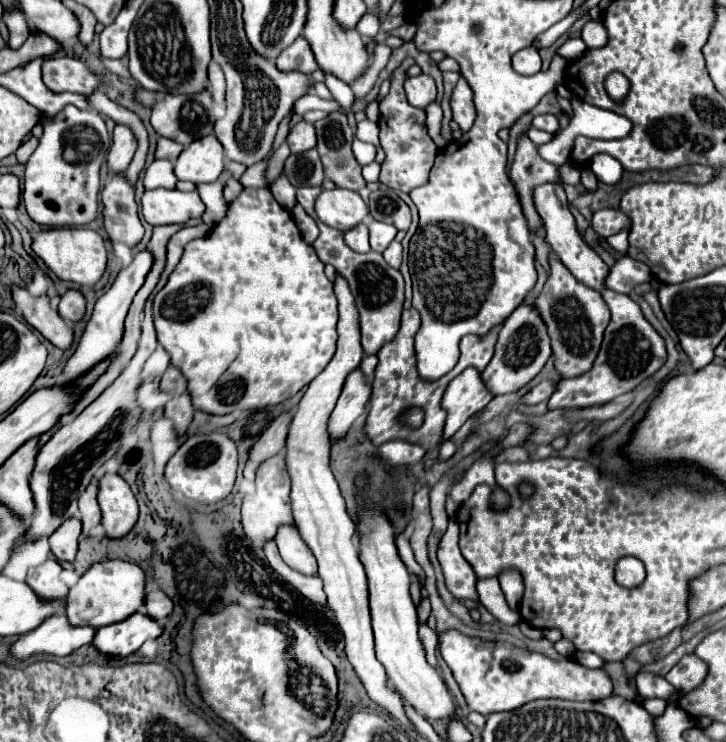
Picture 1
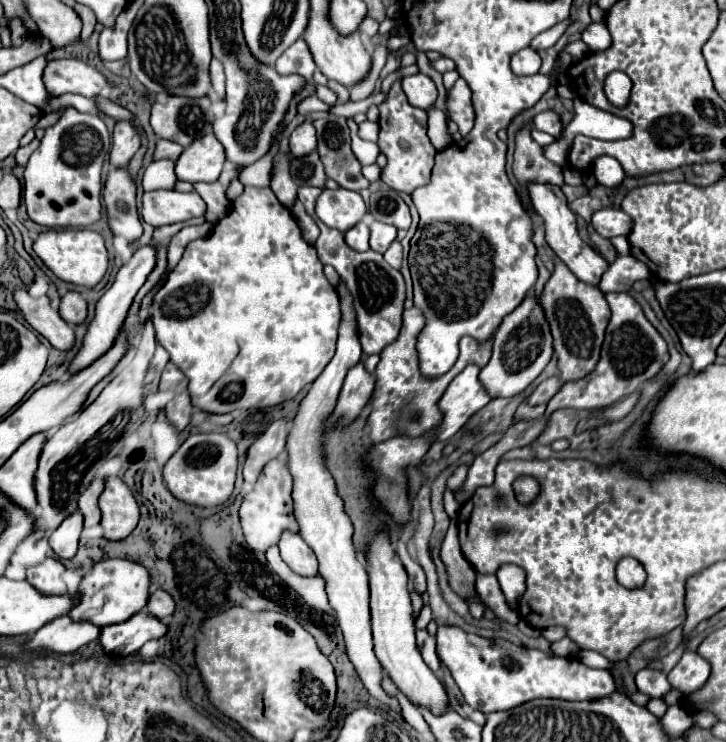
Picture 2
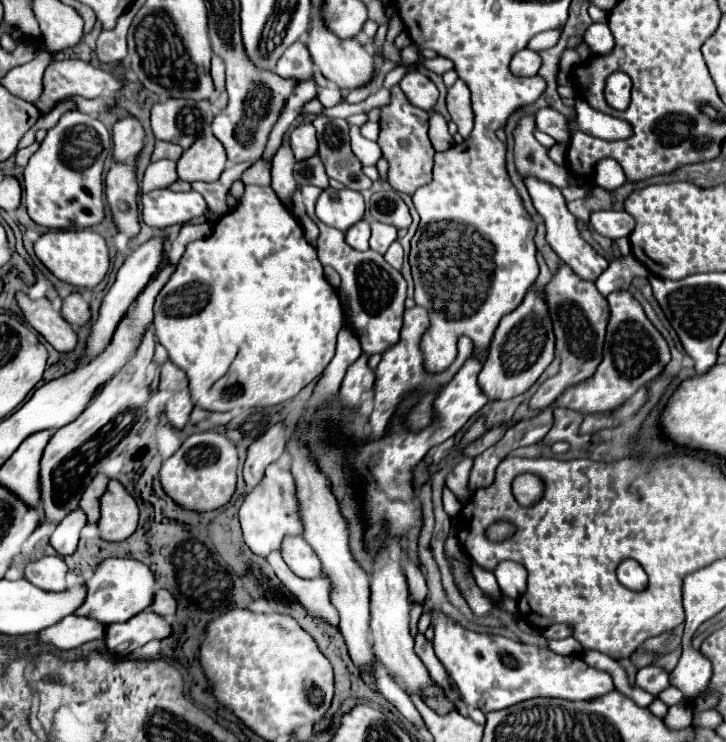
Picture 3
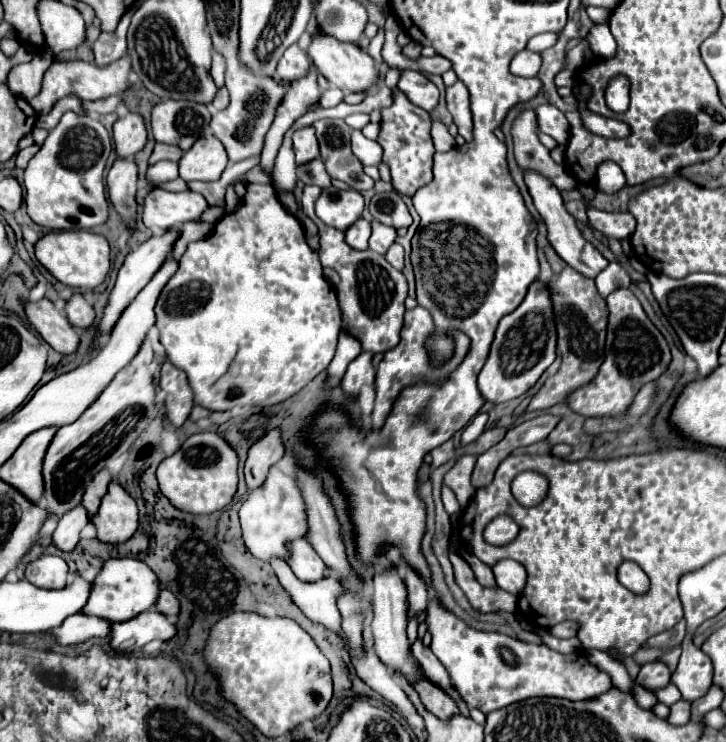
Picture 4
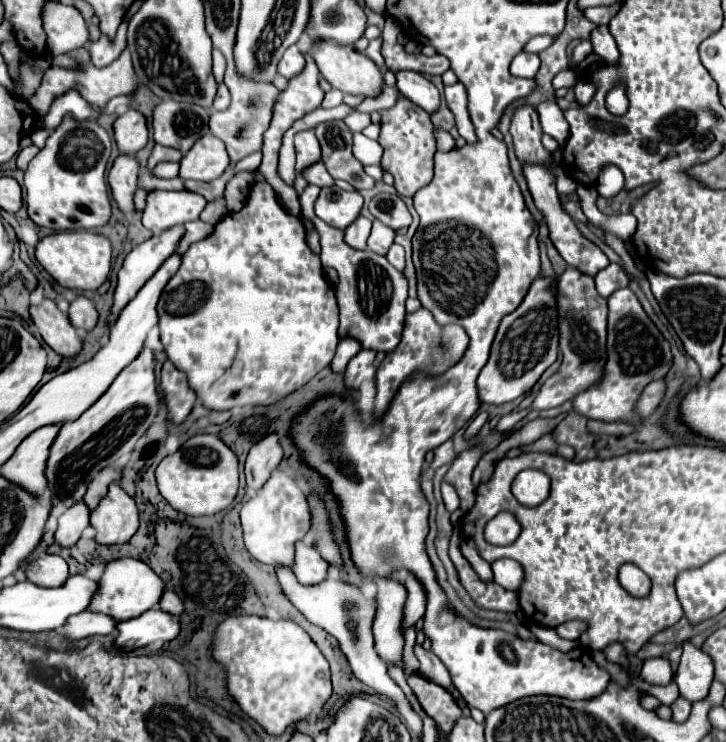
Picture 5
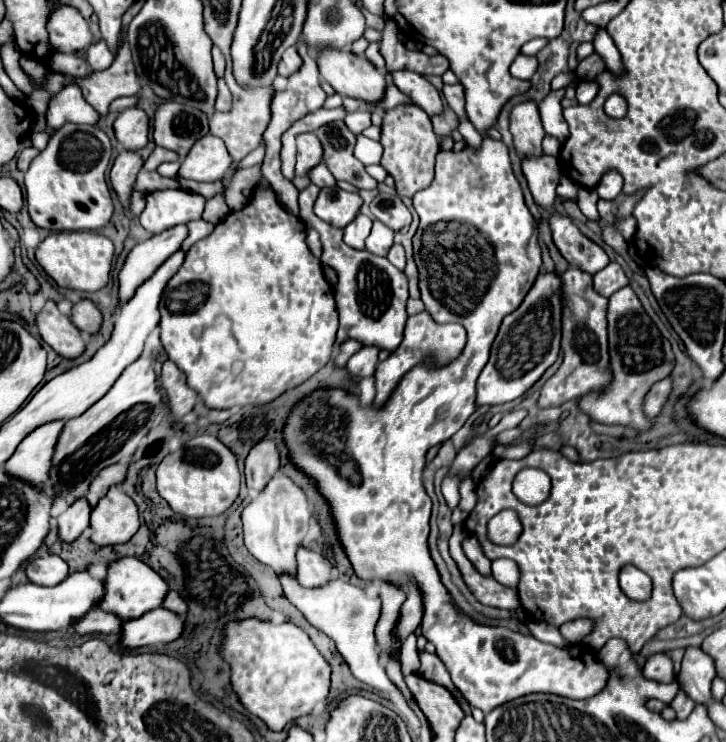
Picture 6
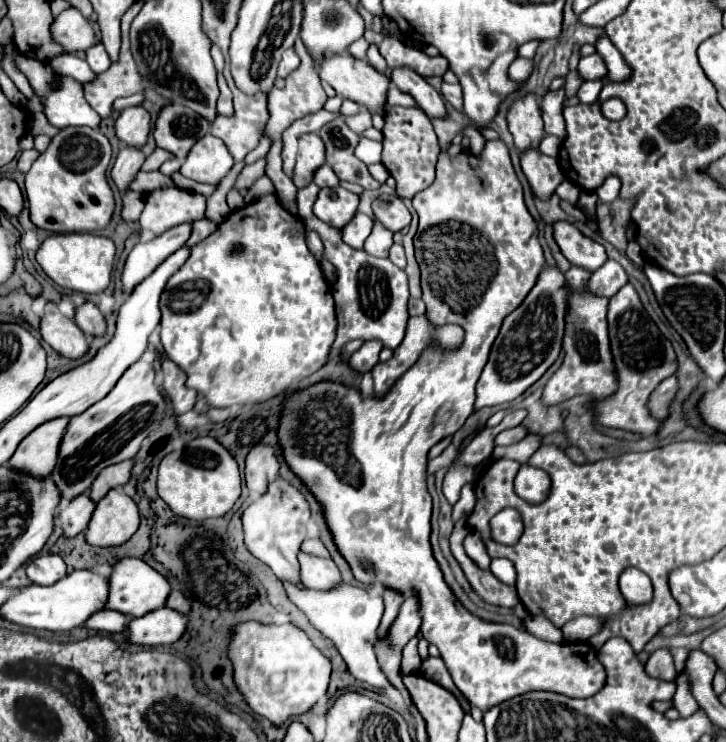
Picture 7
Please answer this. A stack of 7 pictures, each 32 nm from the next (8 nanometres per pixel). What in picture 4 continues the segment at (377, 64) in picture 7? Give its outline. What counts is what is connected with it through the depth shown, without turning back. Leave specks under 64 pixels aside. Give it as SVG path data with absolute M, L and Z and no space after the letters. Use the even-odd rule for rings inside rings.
M384 28L378 30L378 34L372 38L370 48L368 48L368 54L376 60L376 64L382 64L382 56L380 56L380 50L382 50L382 38L384 38Z

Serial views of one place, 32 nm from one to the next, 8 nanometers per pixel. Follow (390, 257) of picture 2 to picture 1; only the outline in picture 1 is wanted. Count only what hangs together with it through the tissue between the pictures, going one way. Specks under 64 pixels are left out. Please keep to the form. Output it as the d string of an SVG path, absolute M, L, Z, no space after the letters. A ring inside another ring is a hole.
M394 240L390 242L390 246L384 250L384 260L392 266L392 268L400 268L402 262L402 246Z

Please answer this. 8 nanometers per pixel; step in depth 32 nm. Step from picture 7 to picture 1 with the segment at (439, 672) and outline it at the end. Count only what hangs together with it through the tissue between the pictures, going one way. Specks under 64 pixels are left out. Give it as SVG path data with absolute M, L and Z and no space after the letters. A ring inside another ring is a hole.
M424 622L424 624L420 626L418 634L420 634L420 640L424 642L424 648L426 648L428 662L436 666L436 656L434 656L434 648L436 648L436 642L438 642L438 636L436 636L436 632L434 632L434 630L432 630L432 628L430 628L430 626Z

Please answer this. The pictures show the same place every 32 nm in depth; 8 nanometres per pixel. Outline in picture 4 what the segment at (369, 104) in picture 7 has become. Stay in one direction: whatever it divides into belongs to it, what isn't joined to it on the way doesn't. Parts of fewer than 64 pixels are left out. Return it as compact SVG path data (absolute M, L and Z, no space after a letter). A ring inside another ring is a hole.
M312 32L308 54L314 60L314 64L320 70L320 74L328 82L332 82L334 86L338 86L344 92L362 92L362 90L368 90L378 80L378 68L374 66L372 56L366 50L362 50L356 42L344 44L344 42L336 40L334 36L316 36Z

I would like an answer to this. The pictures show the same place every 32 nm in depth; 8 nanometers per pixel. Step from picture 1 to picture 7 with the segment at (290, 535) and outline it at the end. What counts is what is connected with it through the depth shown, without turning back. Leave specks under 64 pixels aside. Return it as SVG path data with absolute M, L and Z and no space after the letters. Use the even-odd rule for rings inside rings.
M300 550L298 562L300 562L300 580L306 588L326 590L332 588L336 582L340 582L340 572L332 562L332 558L320 558Z

